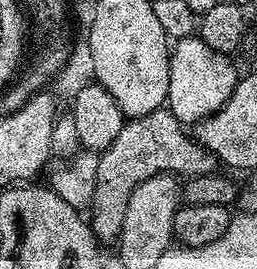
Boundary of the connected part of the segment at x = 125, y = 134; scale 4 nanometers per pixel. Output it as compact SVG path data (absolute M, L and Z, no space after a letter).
M169 108L148 112L148 116L123 121L120 136L116 136L107 150L97 155L95 192L88 209L88 221L99 243L117 243L129 197L146 180L158 174L193 176L212 174L219 169L220 162L214 154L199 146L187 131L186 135L182 130L185 130L183 123Z

